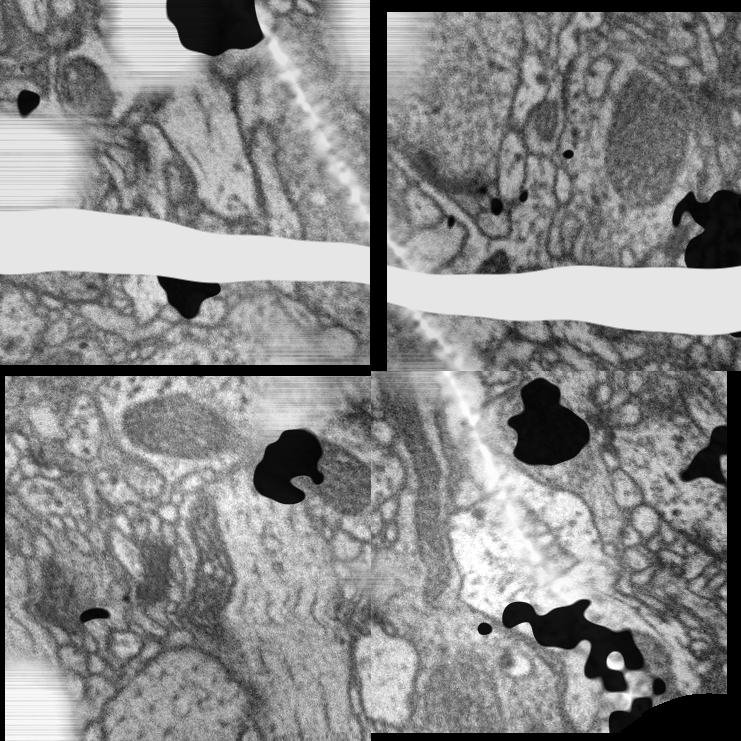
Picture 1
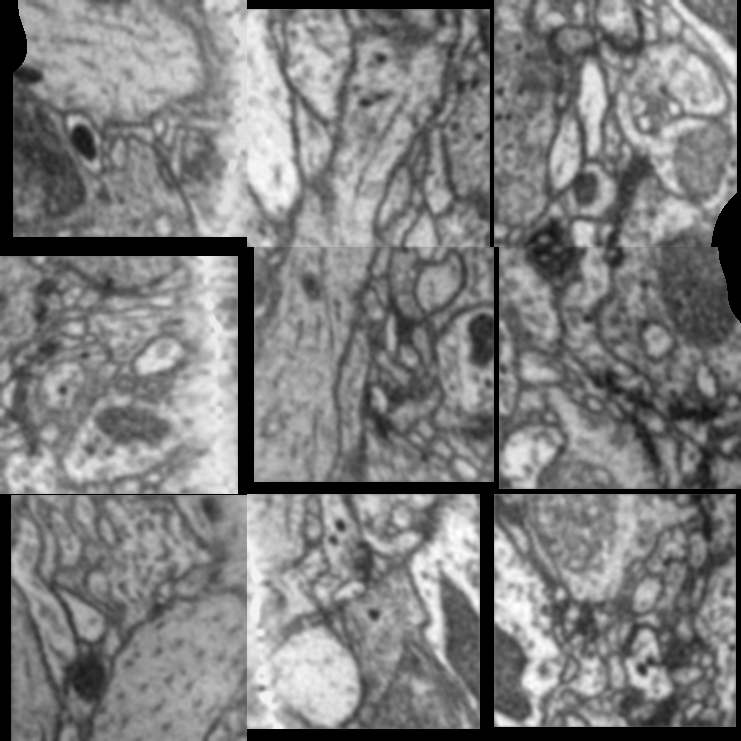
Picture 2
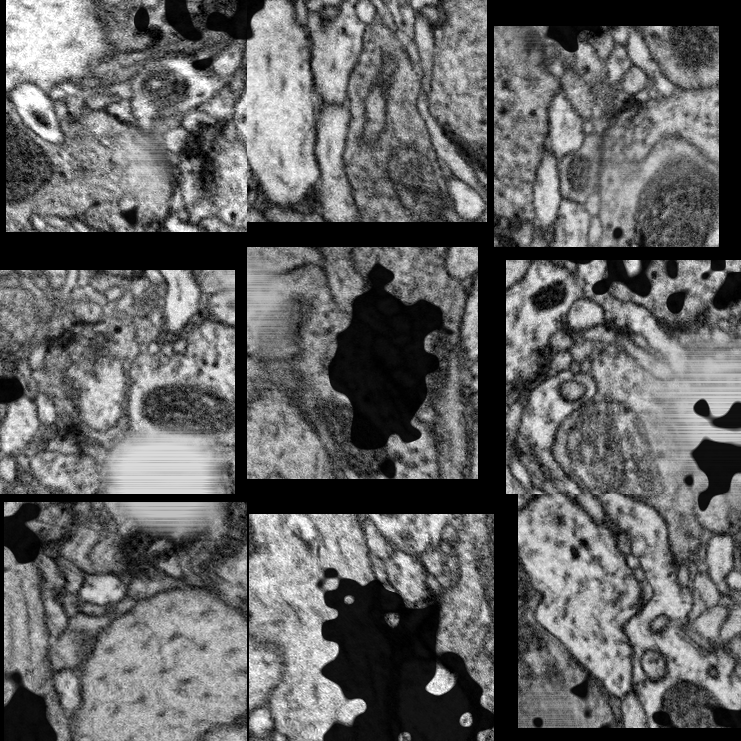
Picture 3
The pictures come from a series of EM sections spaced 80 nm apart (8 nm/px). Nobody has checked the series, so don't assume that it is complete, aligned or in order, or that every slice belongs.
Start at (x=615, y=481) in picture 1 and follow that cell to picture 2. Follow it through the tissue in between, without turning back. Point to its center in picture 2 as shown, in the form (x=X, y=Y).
(x=645, y=594)

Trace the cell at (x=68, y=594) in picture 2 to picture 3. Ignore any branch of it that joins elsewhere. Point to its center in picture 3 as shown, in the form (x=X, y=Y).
(x=103, y=590)

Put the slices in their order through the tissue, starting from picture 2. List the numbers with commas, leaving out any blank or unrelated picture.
2, 3, 1

